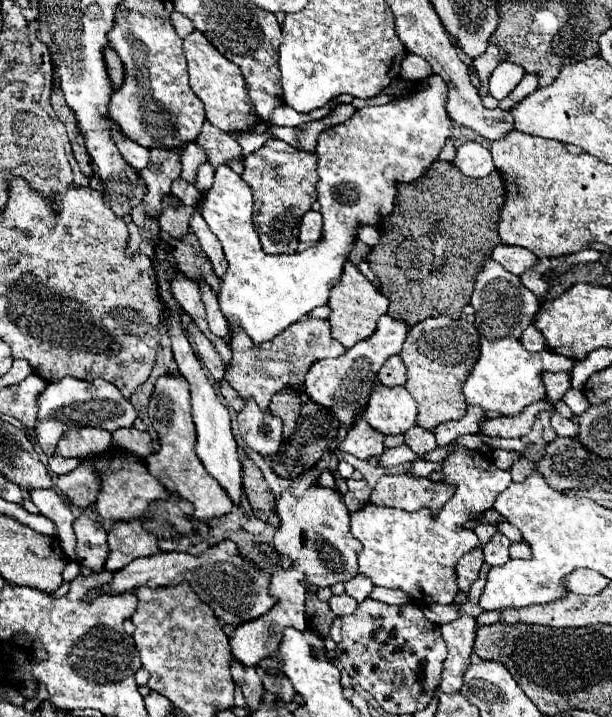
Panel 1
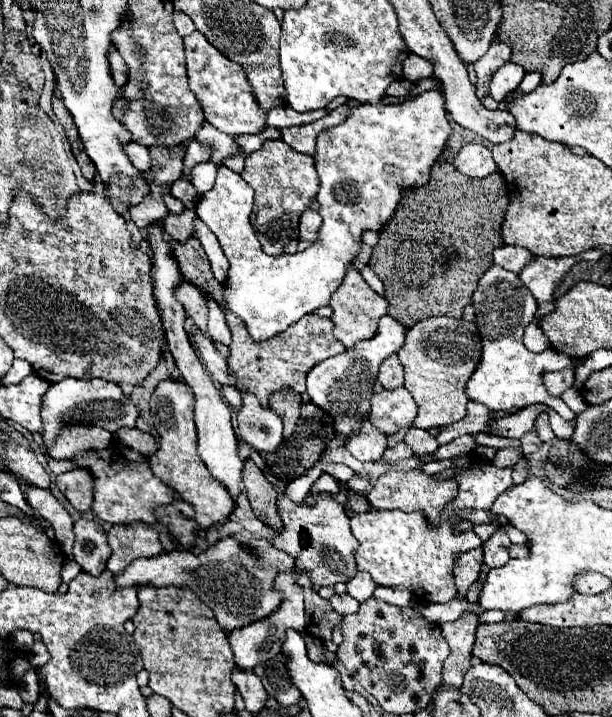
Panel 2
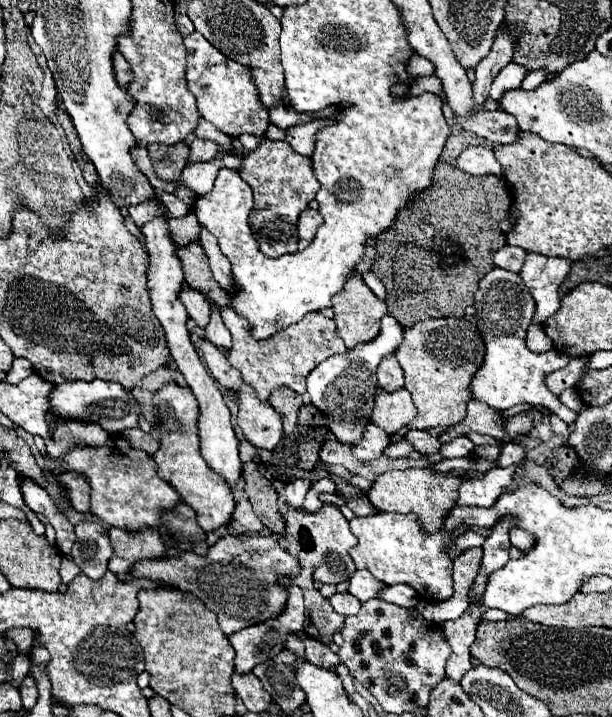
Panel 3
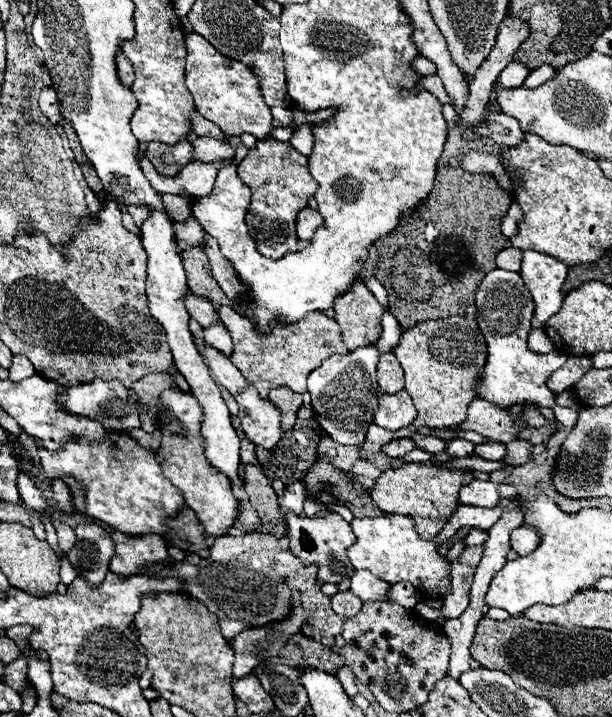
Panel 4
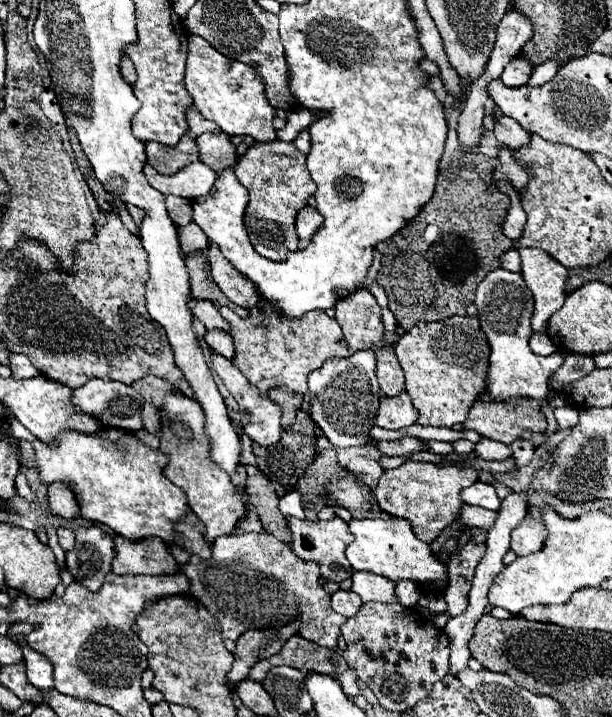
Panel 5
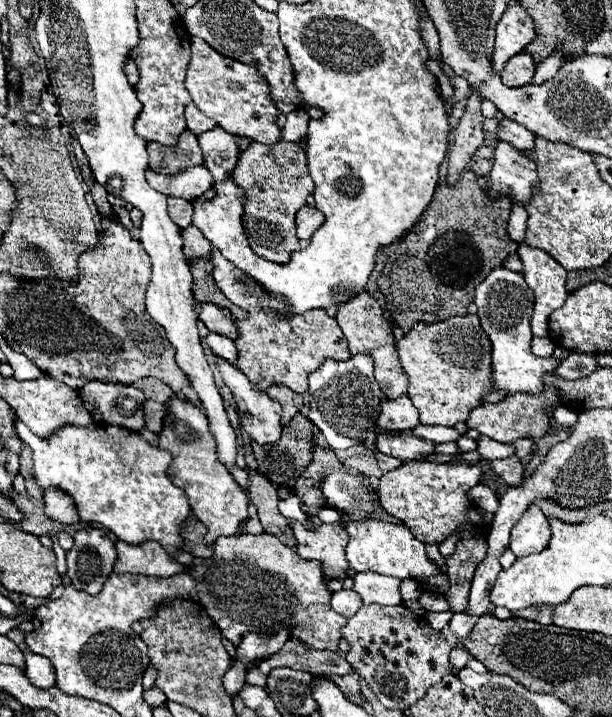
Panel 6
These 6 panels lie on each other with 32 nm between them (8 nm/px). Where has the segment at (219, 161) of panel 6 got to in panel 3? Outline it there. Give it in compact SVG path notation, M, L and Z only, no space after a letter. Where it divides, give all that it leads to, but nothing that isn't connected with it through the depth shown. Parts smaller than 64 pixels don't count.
M192 140L190 142L190 156L188 156L188 164L194 162L208 162L214 160L218 154L218 148L214 142L206 142L206 140Z

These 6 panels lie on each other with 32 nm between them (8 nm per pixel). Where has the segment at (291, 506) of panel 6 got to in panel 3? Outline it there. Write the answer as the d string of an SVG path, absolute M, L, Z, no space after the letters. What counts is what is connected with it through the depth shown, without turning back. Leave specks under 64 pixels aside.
M310 476L298 478L298 480L290 482L290 484L286 484L286 488L284 488L284 500L286 500L290 506L294 506L294 508L302 508L304 496L306 496L306 492L310 490L310 486L312 486Z

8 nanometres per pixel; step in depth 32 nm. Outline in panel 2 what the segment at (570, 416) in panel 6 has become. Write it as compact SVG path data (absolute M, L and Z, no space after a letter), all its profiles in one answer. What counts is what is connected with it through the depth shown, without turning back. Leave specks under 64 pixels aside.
M490 264L490 268L478 280L478 288L472 296L472 306L476 308L476 328L482 338L482 358L466 384L468 400L484 404L490 412L502 414L520 412L530 404L542 402L554 408L564 420L572 422L576 414L560 398L552 398L542 382L544 372L570 368L572 360L556 350L534 354L524 348L522 334L534 320L536 298L532 296L532 292L528 292L528 288L524 288L518 274L508 272L498 264Z

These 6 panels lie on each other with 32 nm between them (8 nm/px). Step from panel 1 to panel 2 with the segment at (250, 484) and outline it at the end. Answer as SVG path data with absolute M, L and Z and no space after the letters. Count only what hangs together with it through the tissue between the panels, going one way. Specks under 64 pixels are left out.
M250 458L244 460L242 482L246 486L246 494L248 494L248 500L250 500L250 506L252 506L254 514L256 514L256 518L260 518L264 524L272 526L274 530L280 530L282 520L278 516L278 510L276 510L278 494L268 484L262 470Z

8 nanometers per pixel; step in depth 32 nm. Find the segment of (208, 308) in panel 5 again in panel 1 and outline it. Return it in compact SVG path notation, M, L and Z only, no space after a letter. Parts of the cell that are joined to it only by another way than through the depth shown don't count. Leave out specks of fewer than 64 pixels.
M174 268L170 288L172 288L174 300L182 306L184 312L190 314L190 318L208 336L210 334L210 328L208 328L208 322L206 322L206 310L204 310L204 304L200 300L200 288L198 288L198 284L194 280L188 280L188 276L180 274L180 270Z

